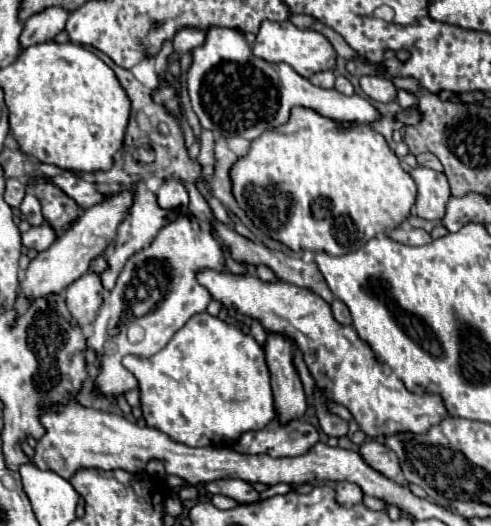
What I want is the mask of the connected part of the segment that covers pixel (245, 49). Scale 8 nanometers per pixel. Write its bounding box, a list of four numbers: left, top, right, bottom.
[186,29,378,141]

